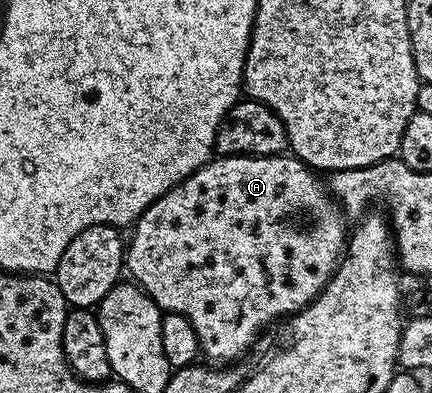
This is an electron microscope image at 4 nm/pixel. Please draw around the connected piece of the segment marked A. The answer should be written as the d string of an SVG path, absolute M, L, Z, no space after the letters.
M295 154L282 156L220 156L203 164L194 174L187 176L178 186L171 188L158 198L136 220L131 229L132 240L126 244L126 272L145 294L160 307L161 313L182 314L194 326L194 334L200 343L200 351L212 362L236 362L239 356L255 342L260 331L279 316L291 318L301 312L332 279L345 251L350 235L349 225L344 225L346 213L328 190L327 183Z

